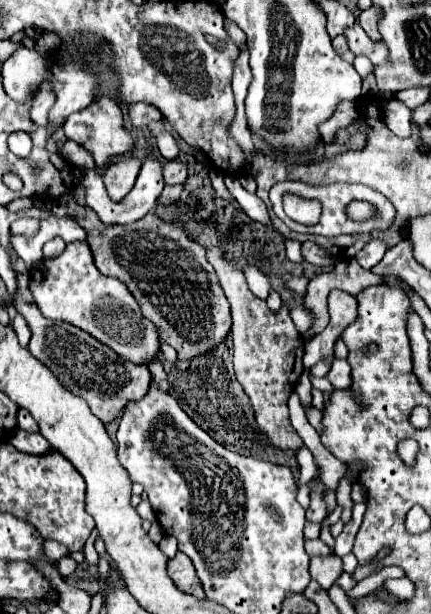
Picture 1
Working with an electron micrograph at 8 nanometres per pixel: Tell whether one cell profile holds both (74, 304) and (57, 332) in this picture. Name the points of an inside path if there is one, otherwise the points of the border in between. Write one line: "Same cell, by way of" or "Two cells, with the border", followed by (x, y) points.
Two cells, with the border (29, 275), (30, 293), (44, 317), (52, 321), (71, 323), (92, 335), (98, 341), (104, 342), (104, 345), (108, 345), (111, 349)

